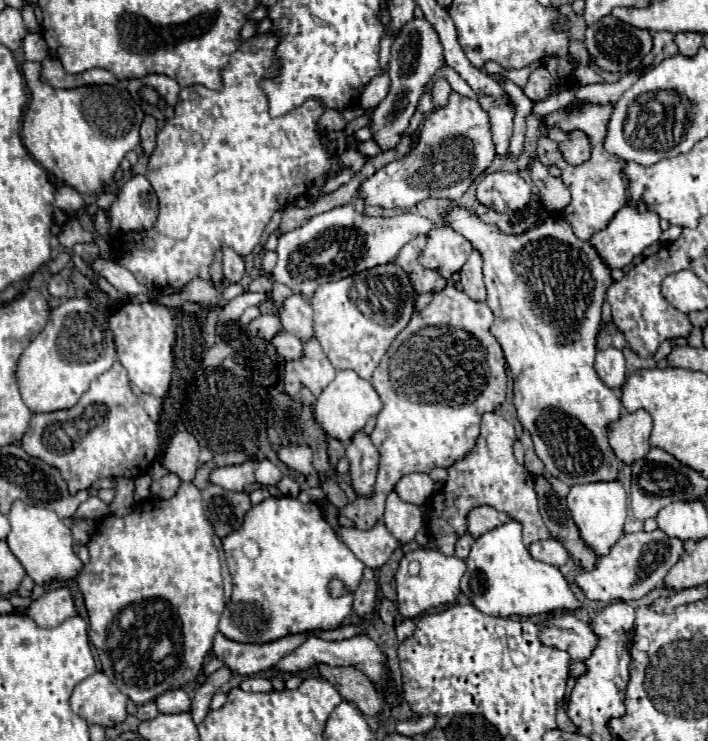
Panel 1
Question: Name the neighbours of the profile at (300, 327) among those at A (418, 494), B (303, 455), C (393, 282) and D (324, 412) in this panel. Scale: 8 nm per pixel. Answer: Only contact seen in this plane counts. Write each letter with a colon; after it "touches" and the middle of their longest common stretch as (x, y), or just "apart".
A: apart
B: apart
C: touches (312, 316)
D: apart

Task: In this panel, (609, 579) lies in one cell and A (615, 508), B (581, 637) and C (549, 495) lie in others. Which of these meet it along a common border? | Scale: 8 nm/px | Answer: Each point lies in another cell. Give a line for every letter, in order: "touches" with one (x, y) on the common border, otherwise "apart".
A: touches (611, 547)
B: apart
C: touches (590, 568)

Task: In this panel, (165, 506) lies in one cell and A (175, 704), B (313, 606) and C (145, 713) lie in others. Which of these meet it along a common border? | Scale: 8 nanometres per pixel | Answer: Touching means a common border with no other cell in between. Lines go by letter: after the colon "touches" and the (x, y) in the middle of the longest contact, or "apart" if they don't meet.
A: touches (167, 691)
B: touches (219, 618)
C: touches (144, 702)

